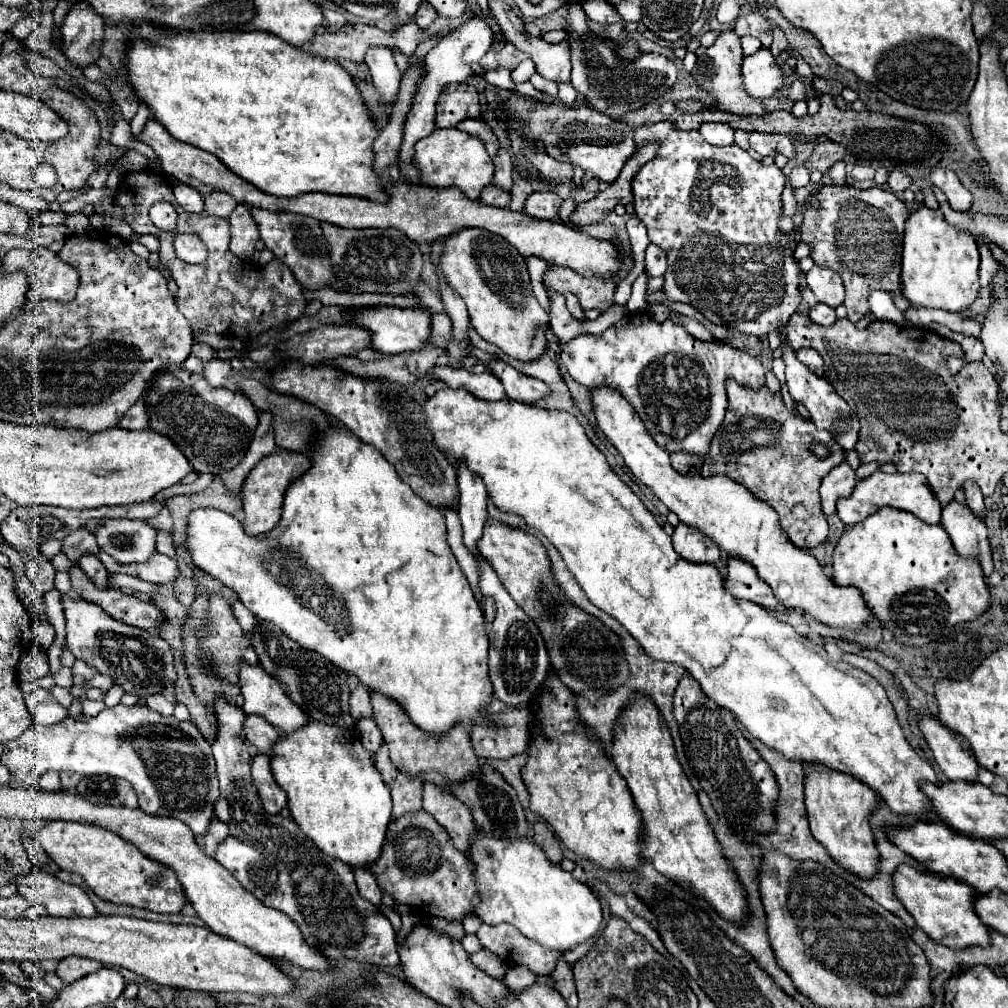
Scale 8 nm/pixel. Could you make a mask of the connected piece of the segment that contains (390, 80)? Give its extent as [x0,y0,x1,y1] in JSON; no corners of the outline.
[365,47,401,109]

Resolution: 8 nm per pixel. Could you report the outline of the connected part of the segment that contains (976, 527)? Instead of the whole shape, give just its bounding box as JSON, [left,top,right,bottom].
[941,501,993,577]

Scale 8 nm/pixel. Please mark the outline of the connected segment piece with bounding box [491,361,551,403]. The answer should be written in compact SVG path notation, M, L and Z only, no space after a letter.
M491 361L491 371L499 375L509 399L523 401L523 403L535 403L551 393L547 383L535 377L527 377L503 361Z

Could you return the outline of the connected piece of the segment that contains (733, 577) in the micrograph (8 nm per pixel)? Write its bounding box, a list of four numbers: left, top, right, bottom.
[725,557,789,613]

